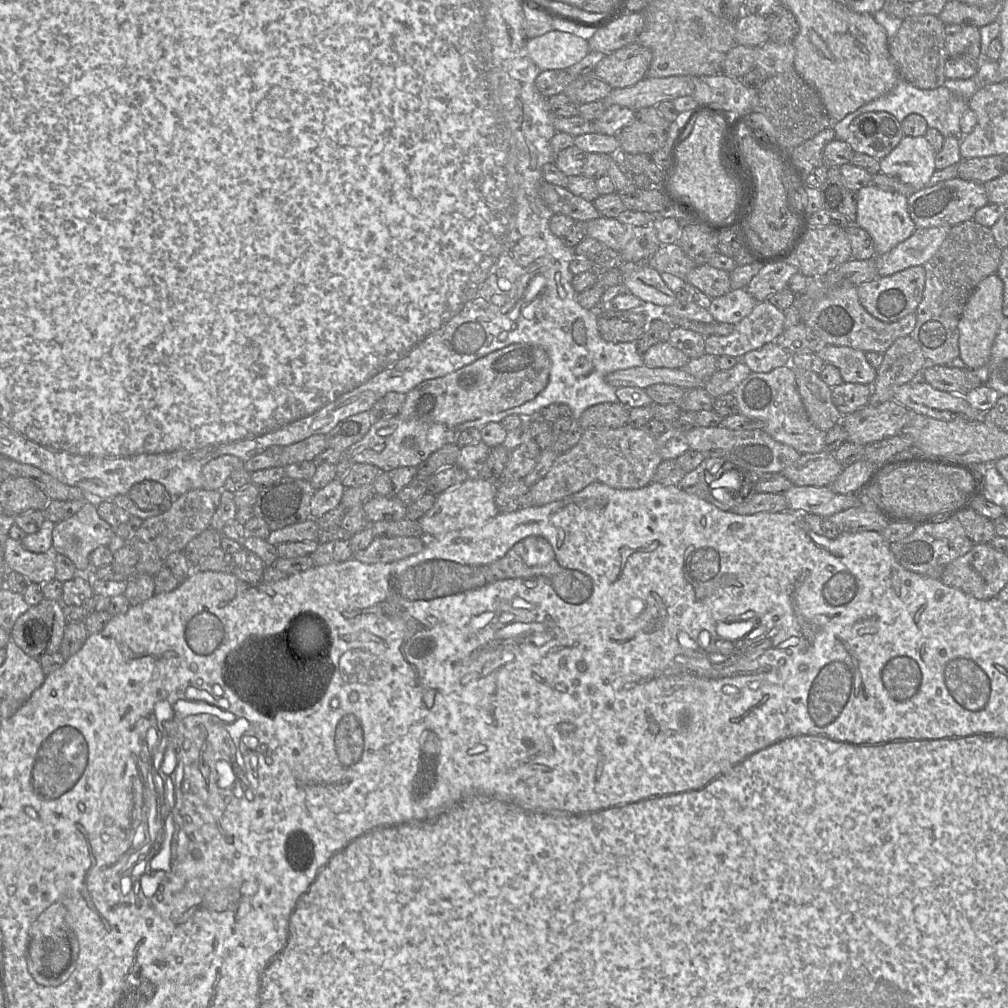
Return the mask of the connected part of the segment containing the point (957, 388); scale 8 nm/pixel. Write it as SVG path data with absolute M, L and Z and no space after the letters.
M926 359L921 375L926 383L939 391L965 396L980 385L986 384L988 367L985 366L978 370L977 376L977 372L972 369L928 364Z

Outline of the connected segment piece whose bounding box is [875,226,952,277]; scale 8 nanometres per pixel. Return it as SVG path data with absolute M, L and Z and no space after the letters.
M916 228L908 239L892 250L875 256L878 276L890 276L909 267L923 266L939 250L951 228Z

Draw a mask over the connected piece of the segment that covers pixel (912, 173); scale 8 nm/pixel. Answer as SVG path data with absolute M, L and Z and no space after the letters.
M905 136L880 160L881 173L915 189L926 187L935 168L936 152L924 136Z

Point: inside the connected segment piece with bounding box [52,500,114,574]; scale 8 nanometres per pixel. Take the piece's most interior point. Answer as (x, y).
(76, 537)

